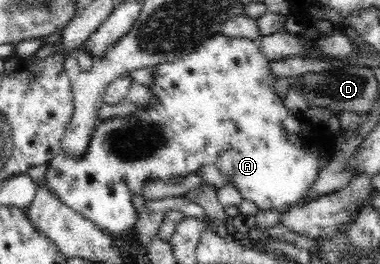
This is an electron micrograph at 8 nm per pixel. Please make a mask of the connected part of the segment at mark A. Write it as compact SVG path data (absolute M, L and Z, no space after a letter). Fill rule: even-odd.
M215 35L209 39L206 39L195 47L195 51L181 57L181 59L172 60L171 63L157 64L152 67L153 82L149 85L151 87L151 93L156 97L157 102L154 105L139 105L137 111L132 116L126 117L112 117L105 120L100 120L97 125L95 124L94 132L91 134L91 139L81 159L76 159L75 156L67 154L67 152L58 153L55 155L55 159L51 159L47 163L47 172L45 174L45 183L48 185L48 190L54 193L61 203L64 203L67 207L70 207L73 211L80 213L83 217L95 222L101 228L101 231L105 231L107 235L113 238L113 235L125 235L127 231L134 228L137 223L137 209L133 206L133 197L135 195L141 195L143 187L151 181L163 181L167 183L167 179L178 179L181 181L181 177L187 177L191 175L193 171L201 169L207 165L215 165L219 168L219 171L224 175L226 183L234 185L240 191L242 199L248 199L253 201L257 205L259 210L263 211L283 211L285 207L297 206L299 201L305 199L307 191L311 189L311 185L315 183L319 172L324 168L324 163L320 161L321 155L326 151L326 142L323 138L316 138L312 132L312 124L304 121L301 113L294 113L289 110L283 104L283 99L277 95L273 85L277 81L277 76L271 74L271 68L269 68L269 61L263 55L263 52L259 50L259 46L254 41L247 38L239 37L226 37L225 35Z

